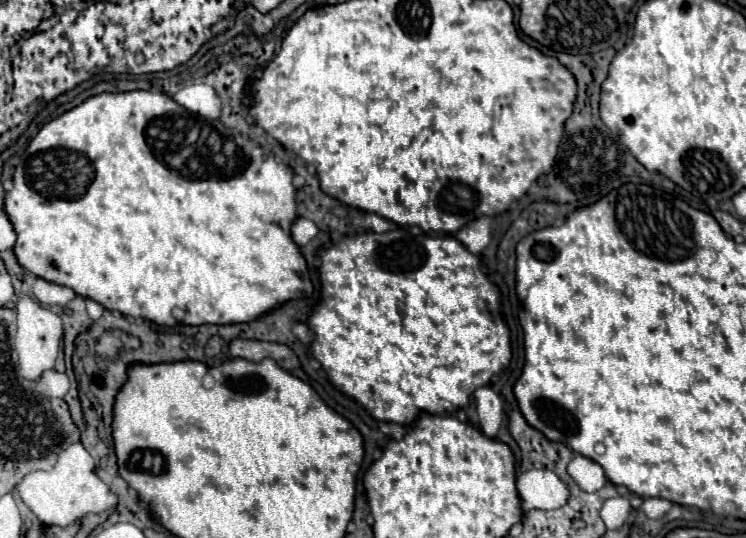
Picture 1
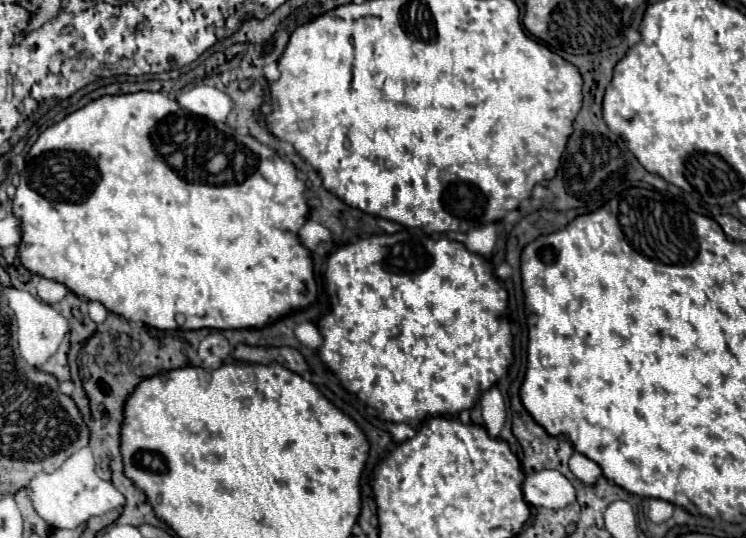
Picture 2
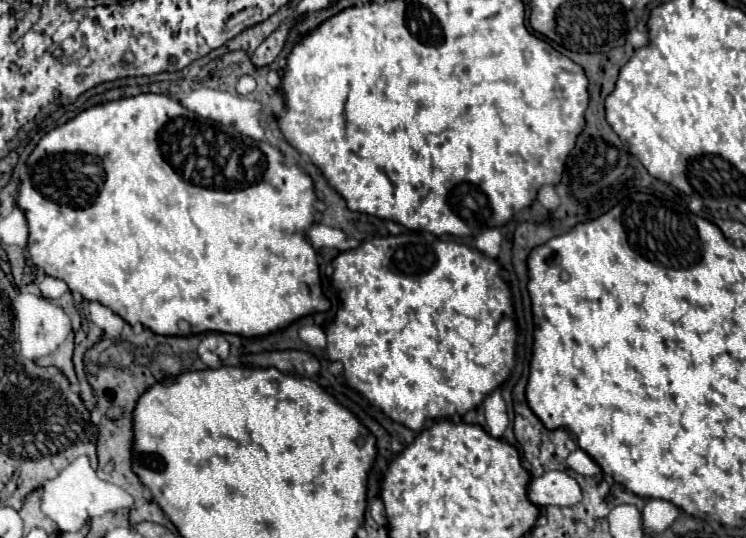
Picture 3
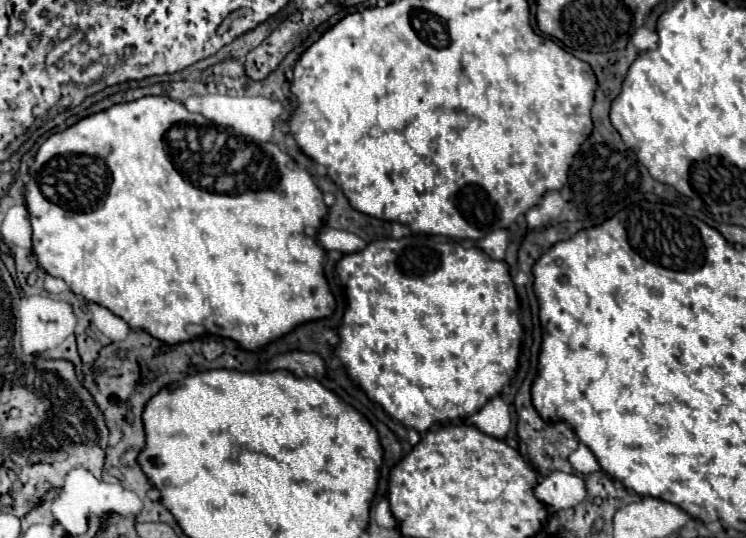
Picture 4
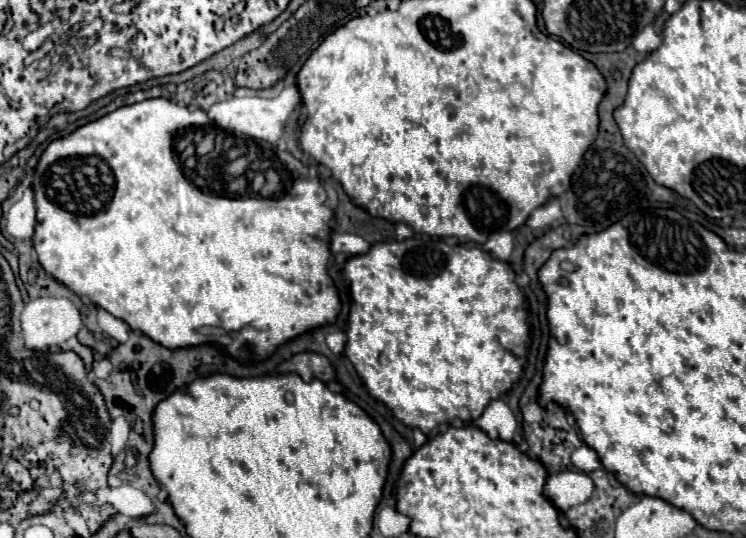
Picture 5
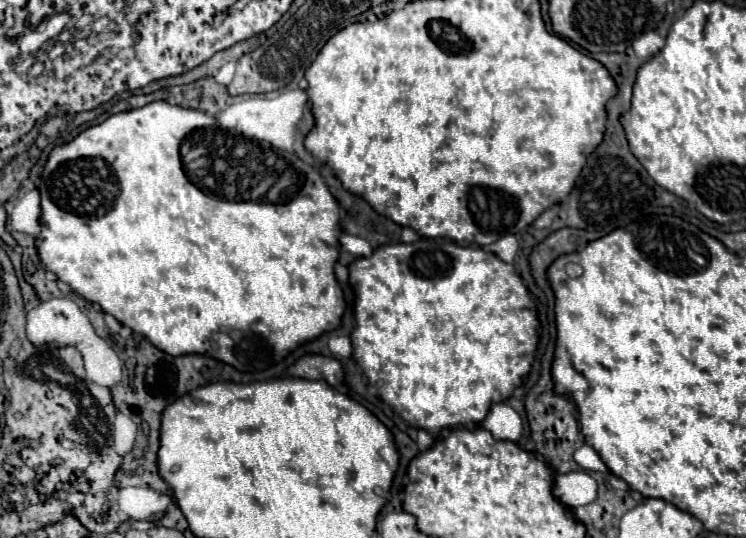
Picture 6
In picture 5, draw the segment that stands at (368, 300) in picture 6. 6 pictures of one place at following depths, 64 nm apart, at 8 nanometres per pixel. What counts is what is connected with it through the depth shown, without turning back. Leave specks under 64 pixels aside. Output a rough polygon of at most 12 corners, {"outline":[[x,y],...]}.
{"outline":[[416,234],[346,260],[344,356],[426,436],[526,362],[508,262]]}

